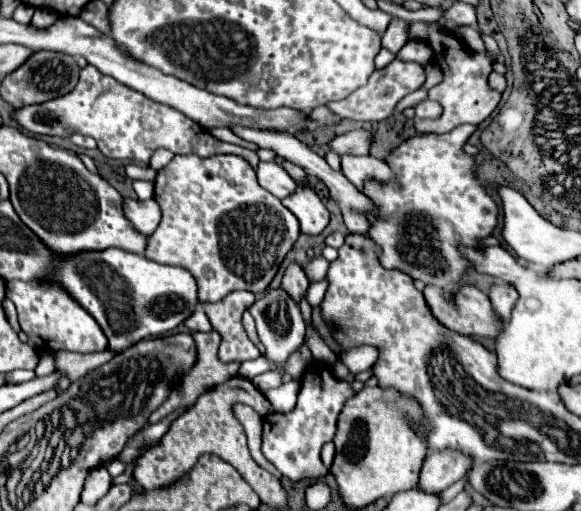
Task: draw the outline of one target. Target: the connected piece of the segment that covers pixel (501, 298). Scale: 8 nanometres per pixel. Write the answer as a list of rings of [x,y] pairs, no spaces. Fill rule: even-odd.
[[[496,285],[492,287],[490,295],[492,299],[492,307],[496,307],[496,313],[500,313],[500,319],[504,319],[504,323],[510,319],[510,311],[518,299],[516,291],[510,289],[510,285]]]

